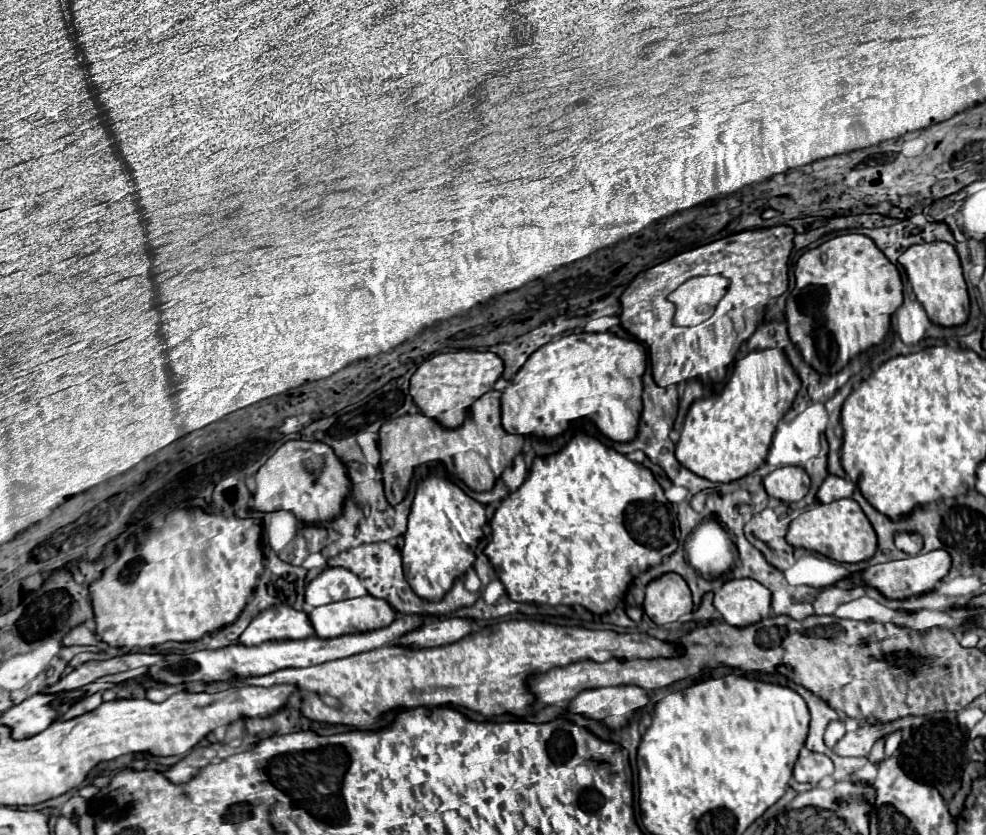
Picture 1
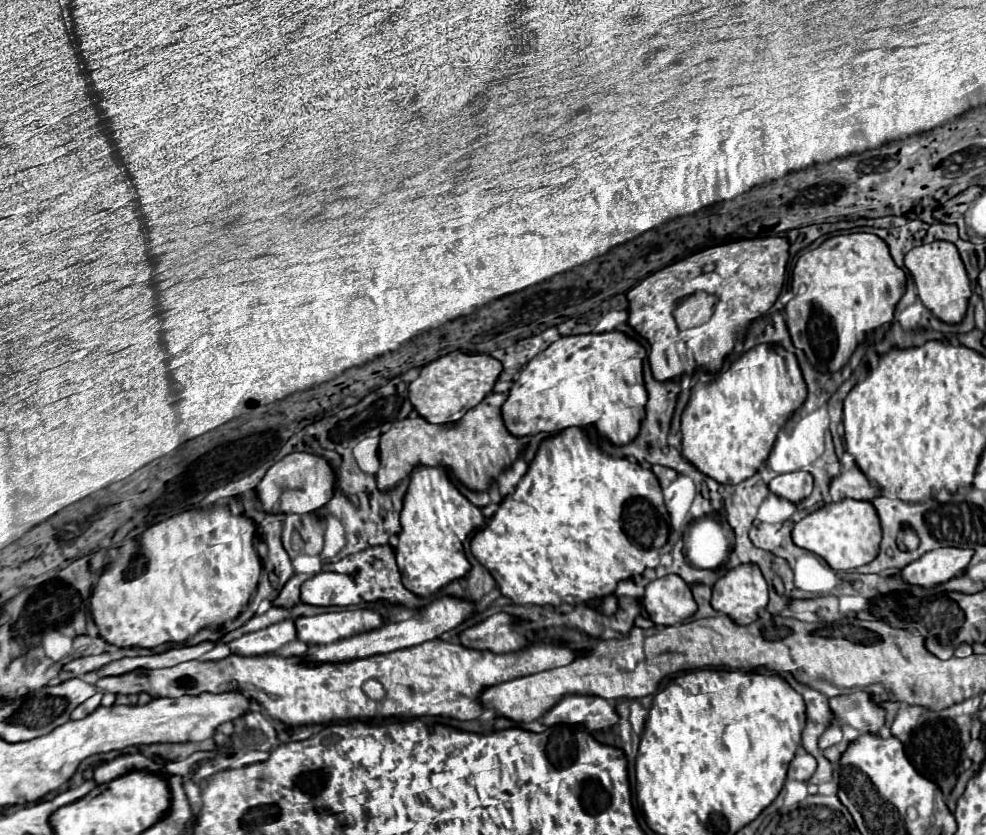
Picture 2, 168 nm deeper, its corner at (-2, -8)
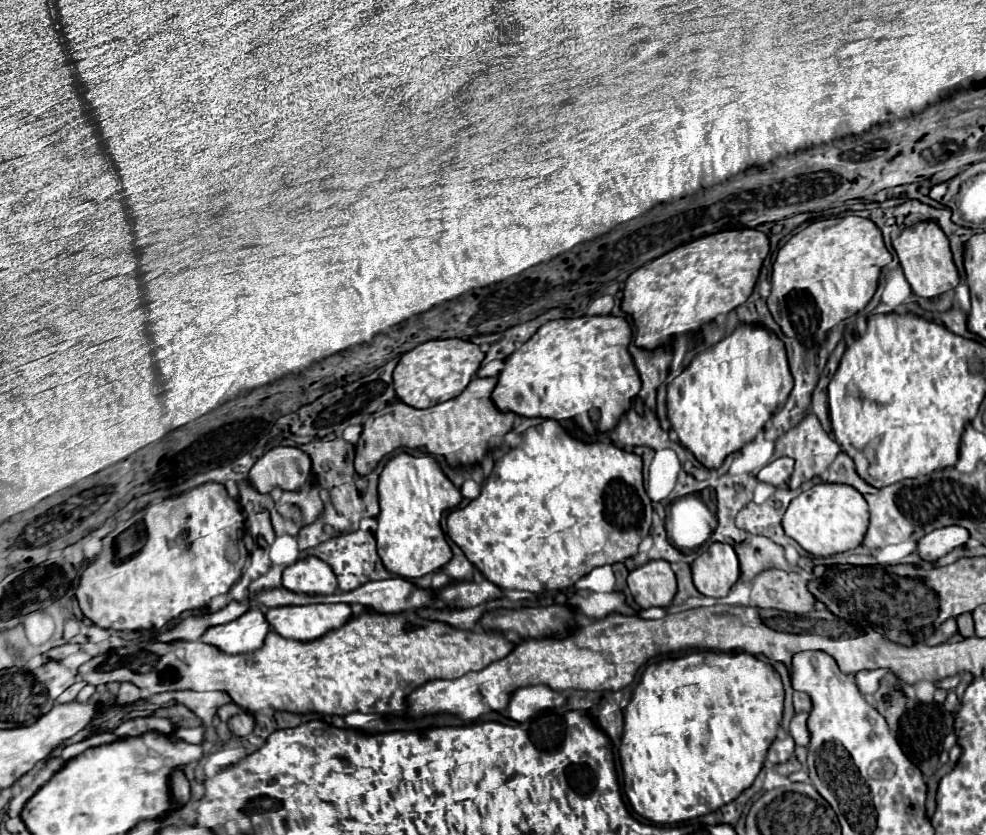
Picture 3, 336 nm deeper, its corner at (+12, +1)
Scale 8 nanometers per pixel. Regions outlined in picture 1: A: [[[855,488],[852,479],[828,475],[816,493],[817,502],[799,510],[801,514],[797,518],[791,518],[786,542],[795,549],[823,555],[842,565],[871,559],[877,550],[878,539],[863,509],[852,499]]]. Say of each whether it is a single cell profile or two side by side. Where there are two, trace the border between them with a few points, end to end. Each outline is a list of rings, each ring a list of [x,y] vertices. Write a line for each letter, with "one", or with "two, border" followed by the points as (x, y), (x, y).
A: two, border (851, 498), (843, 497), (828, 503), (817, 502)

